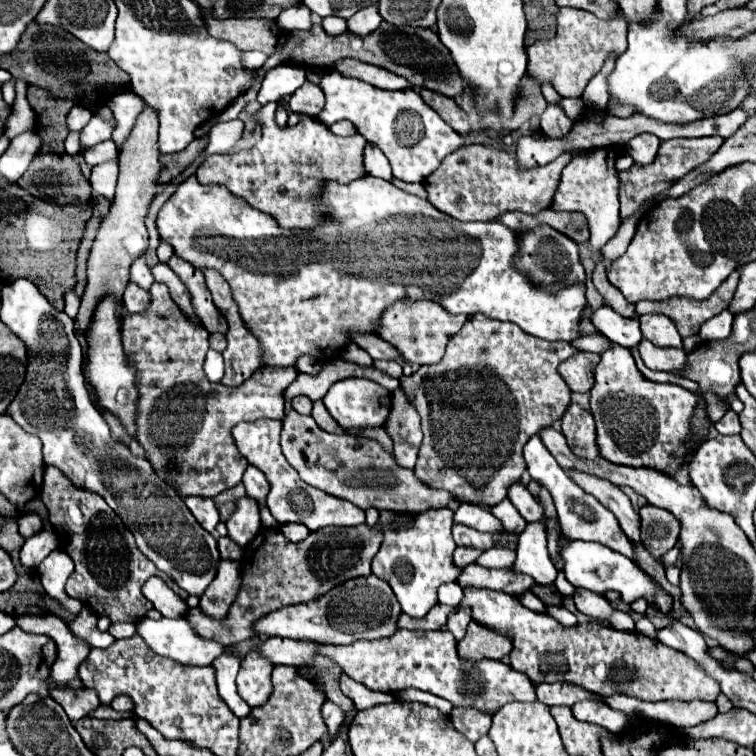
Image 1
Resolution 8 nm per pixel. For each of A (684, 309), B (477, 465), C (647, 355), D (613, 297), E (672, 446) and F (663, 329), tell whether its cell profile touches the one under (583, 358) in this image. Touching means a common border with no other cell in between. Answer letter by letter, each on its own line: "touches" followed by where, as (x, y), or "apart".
A: apart
B: touches (561, 375)
C: apart
D: apart
E: touches (593, 374)
F: apart

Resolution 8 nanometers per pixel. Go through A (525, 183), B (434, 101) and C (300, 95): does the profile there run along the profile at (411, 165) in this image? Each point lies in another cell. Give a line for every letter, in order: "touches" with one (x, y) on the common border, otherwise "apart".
A: touches (441, 162)
B: touches (438, 114)
C: touches (324, 99)

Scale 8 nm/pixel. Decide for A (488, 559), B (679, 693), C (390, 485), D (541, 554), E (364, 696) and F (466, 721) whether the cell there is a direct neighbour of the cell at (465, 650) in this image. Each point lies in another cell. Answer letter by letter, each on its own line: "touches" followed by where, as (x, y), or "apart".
A: apart
B: touches (496, 632)
C: apart
D: apart
E: apart
F: apart

